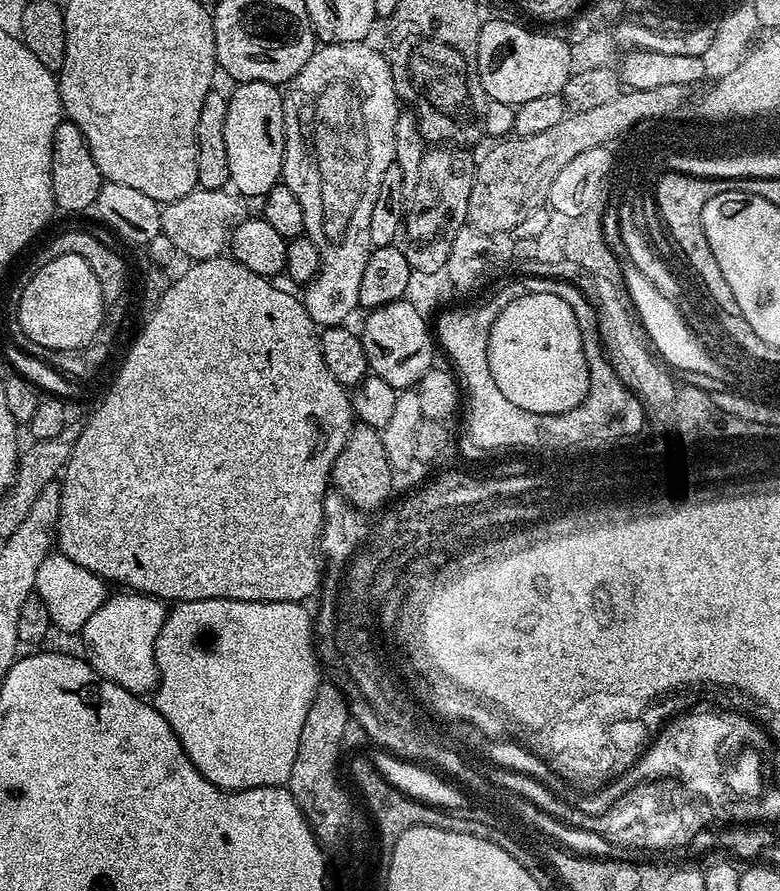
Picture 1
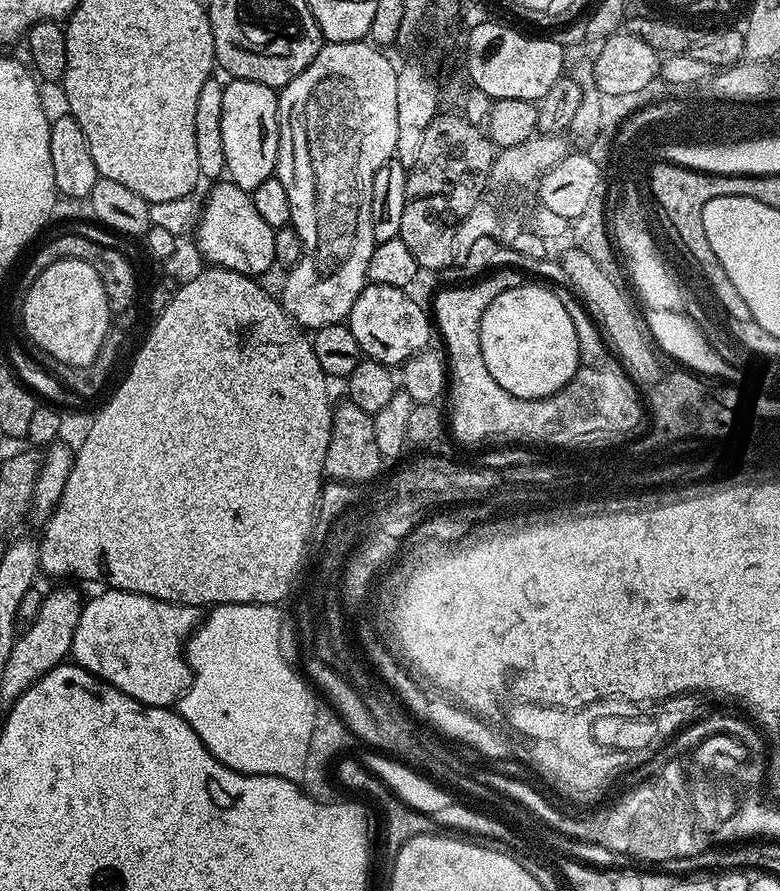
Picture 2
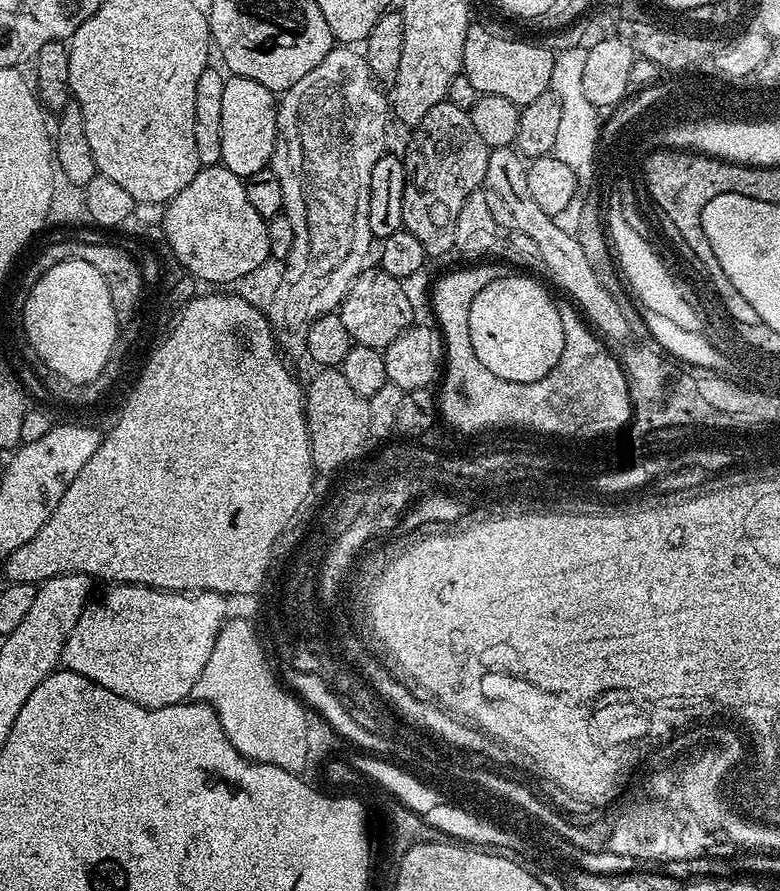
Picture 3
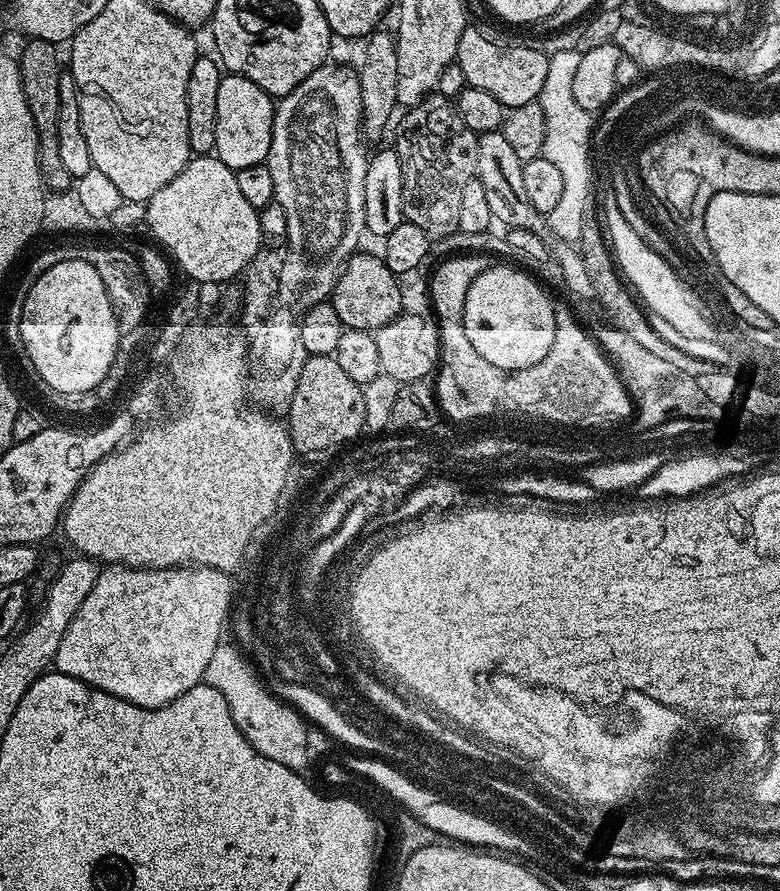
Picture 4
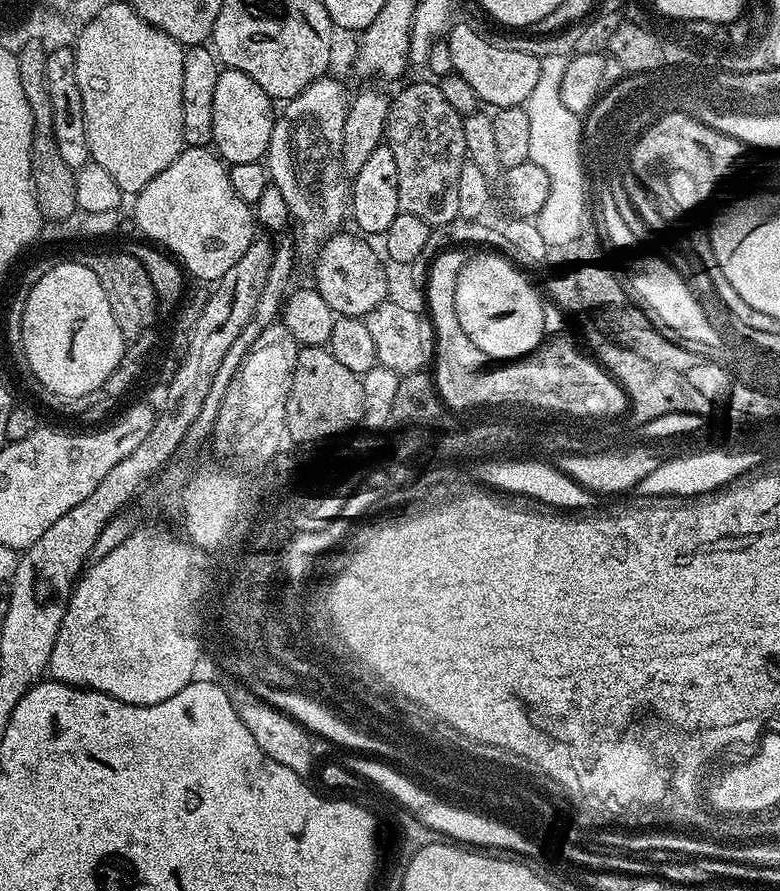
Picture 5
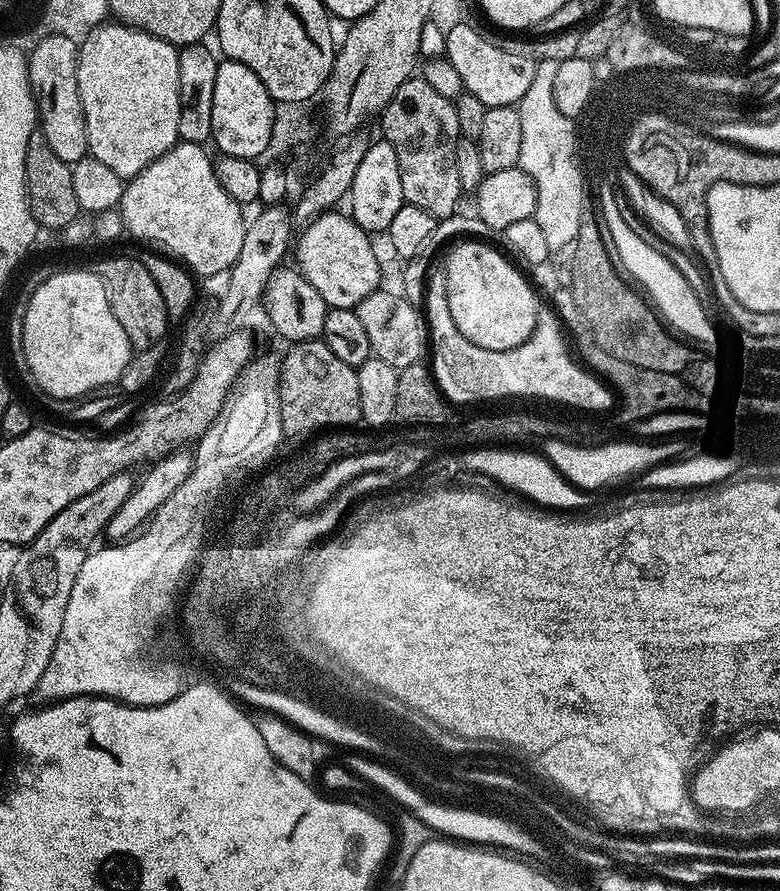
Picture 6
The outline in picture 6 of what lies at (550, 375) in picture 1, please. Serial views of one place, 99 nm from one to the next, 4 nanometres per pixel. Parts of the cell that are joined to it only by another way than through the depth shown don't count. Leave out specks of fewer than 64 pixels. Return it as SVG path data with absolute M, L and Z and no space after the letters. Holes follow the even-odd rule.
M464 238L453 243L444 260L442 273L449 298L450 317L474 345L490 351L510 350L521 346L529 336L530 314L536 311L538 300L525 273L523 276L498 249L479 242L476 238Z

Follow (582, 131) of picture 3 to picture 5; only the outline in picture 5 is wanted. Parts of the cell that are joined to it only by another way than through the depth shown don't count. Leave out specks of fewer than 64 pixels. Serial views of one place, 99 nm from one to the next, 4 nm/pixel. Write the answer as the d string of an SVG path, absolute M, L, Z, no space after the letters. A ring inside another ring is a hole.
M550 54L541 59L538 83L534 86L534 91L530 93L530 98L526 105L528 117L530 118L530 154L528 159L531 163L542 166L542 170L546 170L548 177L552 172L558 178L568 176L568 180L578 180L578 176L586 176L586 170L579 166L582 161L580 154L582 124L572 120L573 116L575 116L574 110L570 110L570 106L566 106L564 101L564 76L568 72L569 63L569 57L562 54Z

